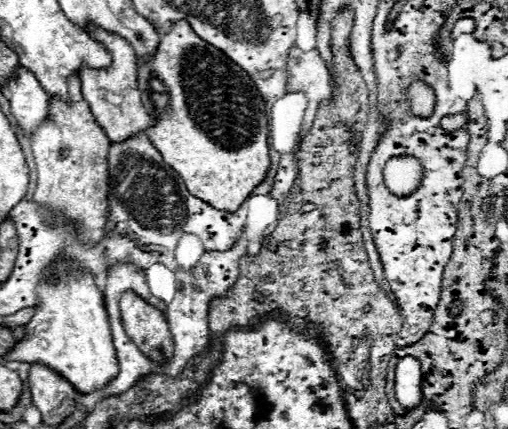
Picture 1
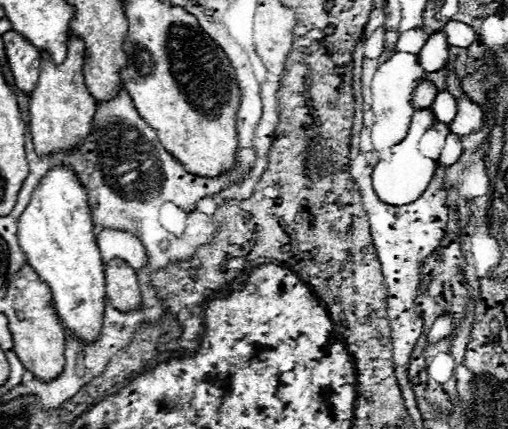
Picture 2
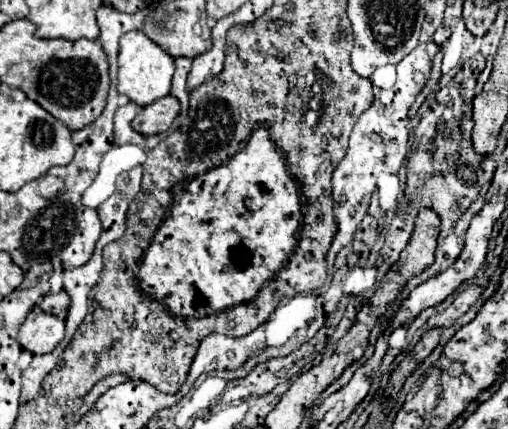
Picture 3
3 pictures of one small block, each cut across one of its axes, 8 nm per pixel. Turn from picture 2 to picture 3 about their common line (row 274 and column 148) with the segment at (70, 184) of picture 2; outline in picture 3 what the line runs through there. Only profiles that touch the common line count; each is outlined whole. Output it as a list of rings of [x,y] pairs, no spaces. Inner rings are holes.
[[[126,32],[120,38],[118,54],[118,92],[128,96],[138,106],[148,106],[154,100],[170,92],[170,82],[174,74],[174,58],[154,44],[144,32]]]

